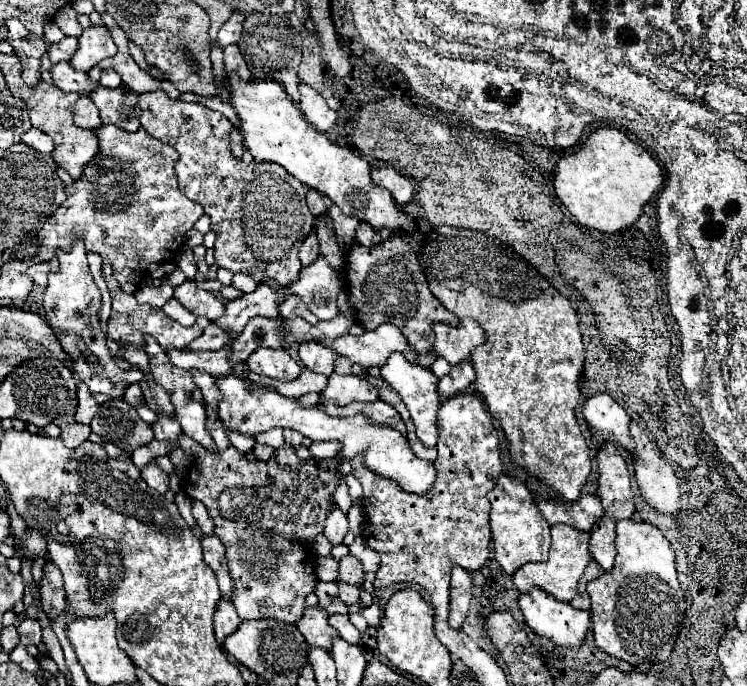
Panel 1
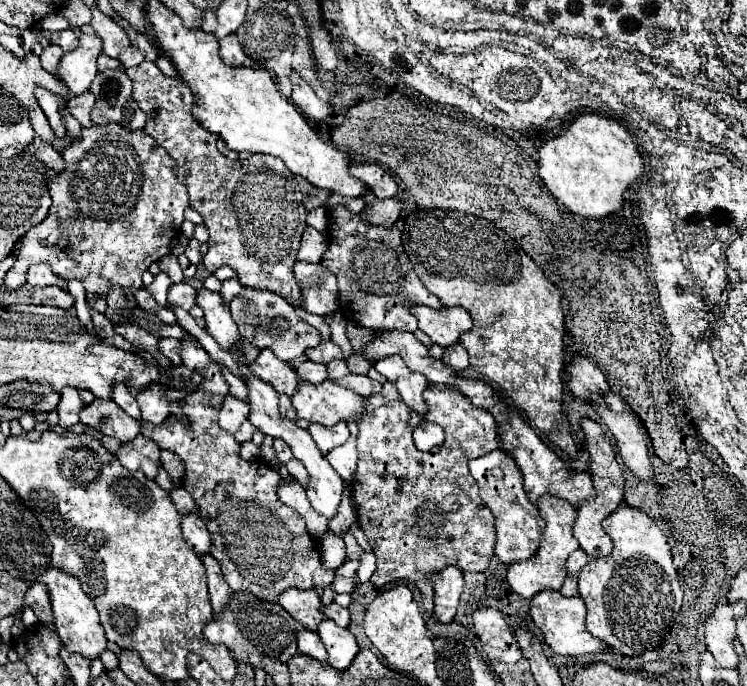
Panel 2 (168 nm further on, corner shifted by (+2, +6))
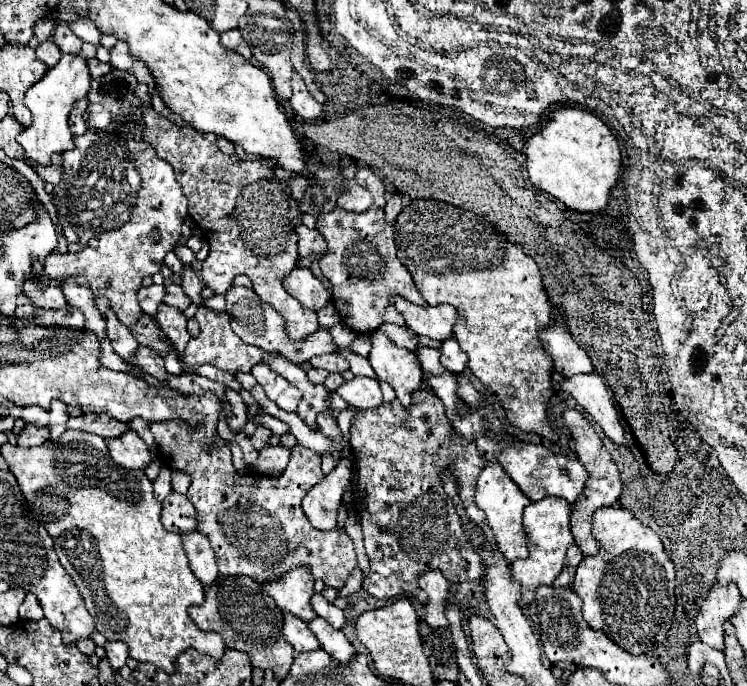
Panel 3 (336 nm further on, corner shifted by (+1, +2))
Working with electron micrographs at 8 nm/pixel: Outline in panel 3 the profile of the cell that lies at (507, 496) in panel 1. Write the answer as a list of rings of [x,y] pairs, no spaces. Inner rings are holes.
[[[502,467],[496,469],[496,473],[488,473],[486,469],[480,473],[478,477],[478,485],[476,485],[476,505],[484,511],[486,515],[486,523],[490,525],[494,537],[496,537],[496,545],[498,549],[504,553],[504,557],[512,563],[514,559],[526,557],[528,555],[528,547],[526,547],[526,537],[524,537],[524,527],[522,527],[522,511],[526,505],[530,505],[530,499],[516,487],[516,485],[506,485],[508,475],[502,471]]]

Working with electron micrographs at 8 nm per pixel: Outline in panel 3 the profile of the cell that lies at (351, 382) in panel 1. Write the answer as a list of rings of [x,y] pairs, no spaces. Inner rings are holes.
[[[354,377],[352,381],[342,383],[336,393],[356,409],[374,409],[382,403],[380,385],[370,377]]]

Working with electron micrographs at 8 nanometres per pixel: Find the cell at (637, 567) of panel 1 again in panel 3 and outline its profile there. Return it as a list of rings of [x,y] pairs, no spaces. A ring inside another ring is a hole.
[[[620,505],[596,509],[592,515],[592,533],[600,543],[600,551],[576,567],[574,589],[582,599],[582,617],[592,629],[602,629],[616,645],[624,647],[632,655],[648,653],[658,661],[686,661],[688,643],[698,639],[696,617],[682,615],[680,603],[674,605],[674,565],[664,553],[660,537],[646,525],[642,525],[628,509]]]

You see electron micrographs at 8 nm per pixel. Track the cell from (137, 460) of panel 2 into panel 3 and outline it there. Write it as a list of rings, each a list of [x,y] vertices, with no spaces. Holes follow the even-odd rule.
[[[126,431],[120,437],[106,439],[106,445],[112,453],[112,459],[118,465],[124,465],[128,469],[146,469],[152,461],[152,455],[148,453],[148,447],[140,441],[136,431]]]

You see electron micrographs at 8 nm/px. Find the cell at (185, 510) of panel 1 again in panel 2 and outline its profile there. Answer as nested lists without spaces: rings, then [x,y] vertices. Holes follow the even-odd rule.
[[[185,515],[181,521],[181,529],[183,529],[183,537],[185,537],[187,545],[199,557],[205,557],[211,549],[211,533],[207,531],[205,523],[197,515]]]

